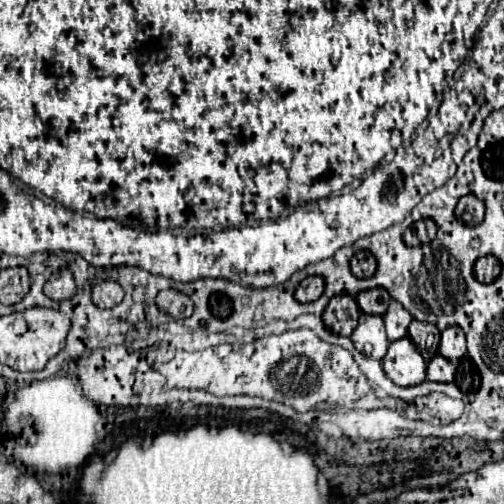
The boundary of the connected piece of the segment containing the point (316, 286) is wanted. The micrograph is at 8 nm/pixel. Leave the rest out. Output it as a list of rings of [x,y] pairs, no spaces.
[[[319,275],[305,277],[305,279],[299,283],[299,287],[297,287],[295,299],[301,301],[301,303],[317,301],[317,299],[323,295],[323,289],[325,289],[325,281],[323,281],[323,277],[319,277]]]

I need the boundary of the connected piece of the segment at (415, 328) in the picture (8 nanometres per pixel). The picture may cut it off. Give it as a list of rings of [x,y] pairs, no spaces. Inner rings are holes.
[[[413,319],[409,325],[409,337],[417,345],[417,349],[421,351],[425,361],[429,361],[429,359],[433,359],[433,355],[437,355],[439,329],[433,323]]]

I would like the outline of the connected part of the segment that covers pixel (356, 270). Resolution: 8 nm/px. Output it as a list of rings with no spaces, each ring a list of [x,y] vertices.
[[[357,251],[351,259],[351,271],[355,277],[371,277],[377,269],[377,261],[371,251]]]

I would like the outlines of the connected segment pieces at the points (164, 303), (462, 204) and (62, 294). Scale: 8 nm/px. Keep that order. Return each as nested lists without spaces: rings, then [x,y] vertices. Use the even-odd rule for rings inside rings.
[[[165,289],[165,291],[161,291],[157,295],[155,303],[157,303],[157,307],[163,313],[169,313],[175,319],[187,319],[193,313],[193,301],[185,293],[181,293],[177,289]]]
[[[475,195],[461,197],[457,207],[455,207],[455,217],[459,221],[471,221],[471,225],[481,223],[483,221],[483,213],[485,213],[485,205]]]
[[[61,269],[57,275],[53,275],[47,283],[45,283],[45,295],[53,301],[65,301],[71,299],[75,295],[75,281],[73,281],[73,273],[69,269]]]

